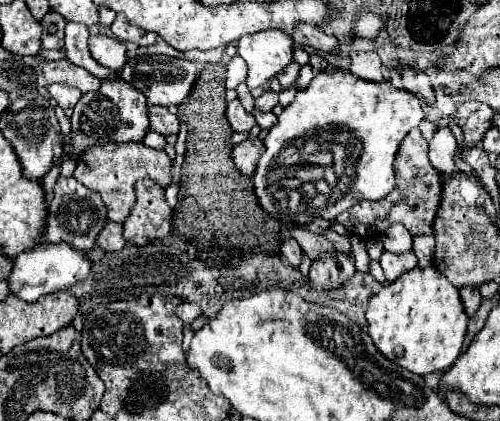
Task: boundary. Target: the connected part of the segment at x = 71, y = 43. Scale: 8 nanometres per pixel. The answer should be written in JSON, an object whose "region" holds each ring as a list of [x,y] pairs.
{"region":[[[67,23],[65,27],[65,49],[67,49],[67,59],[83,69],[87,69],[91,75],[99,77],[99,79],[115,79],[117,75],[113,71],[109,71],[107,67],[101,67],[91,55],[89,55],[89,47],[87,47],[87,39],[89,39],[89,29],[85,25],[79,23]]]}

